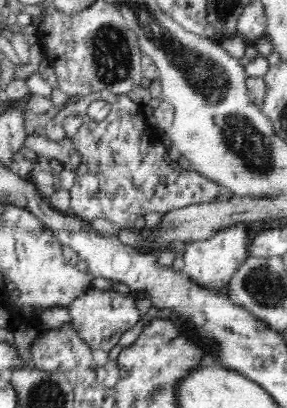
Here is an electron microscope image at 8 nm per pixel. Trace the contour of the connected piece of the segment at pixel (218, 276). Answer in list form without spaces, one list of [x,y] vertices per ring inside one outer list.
[[[238,222],[234,226],[221,229],[207,240],[188,242],[185,250],[181,252],[184,259],[183,272],[194,283],[206,289],[220,290],[226,288],[238,268],[249,257],[248,231],[248,222]]]

